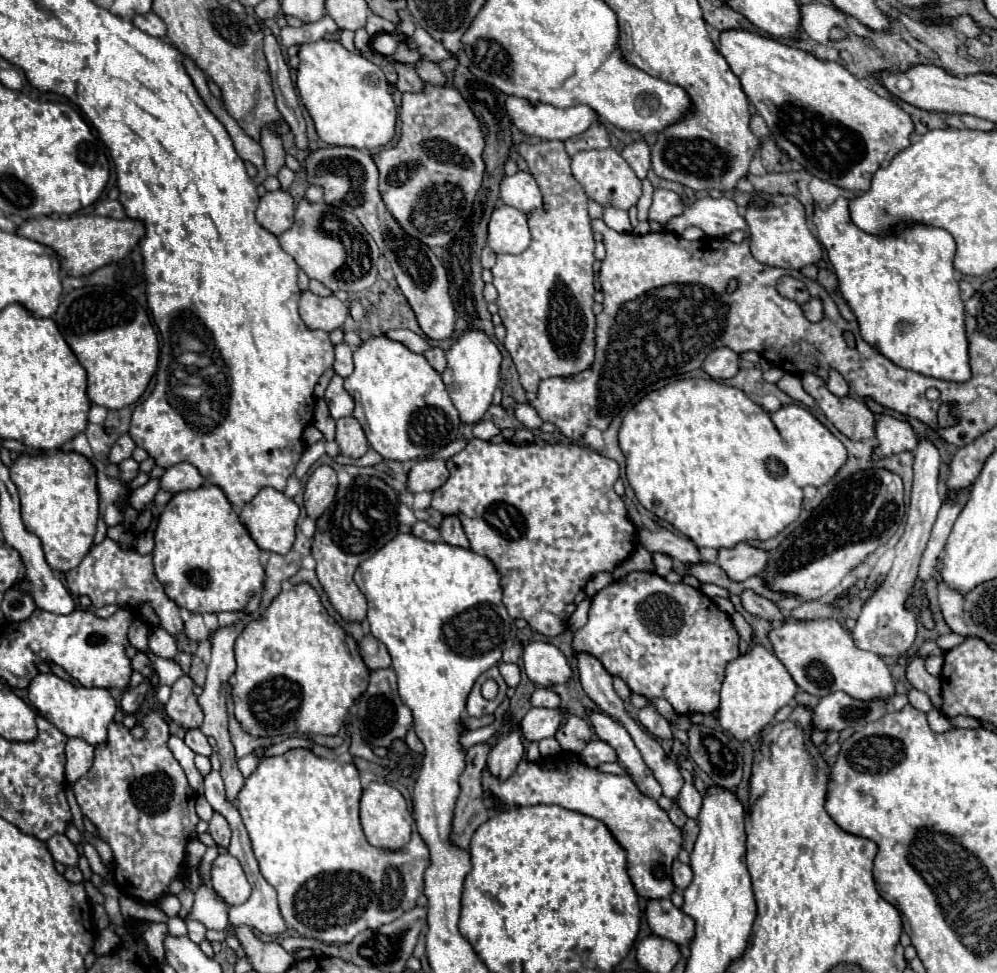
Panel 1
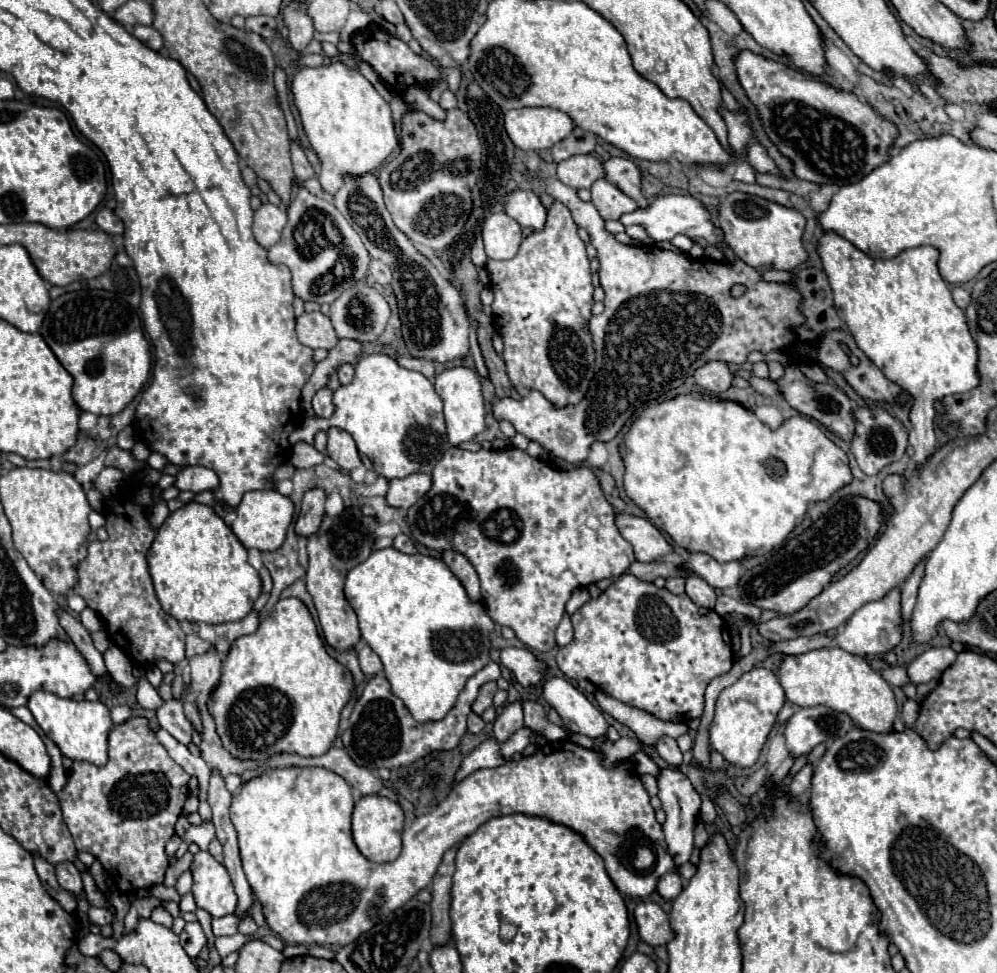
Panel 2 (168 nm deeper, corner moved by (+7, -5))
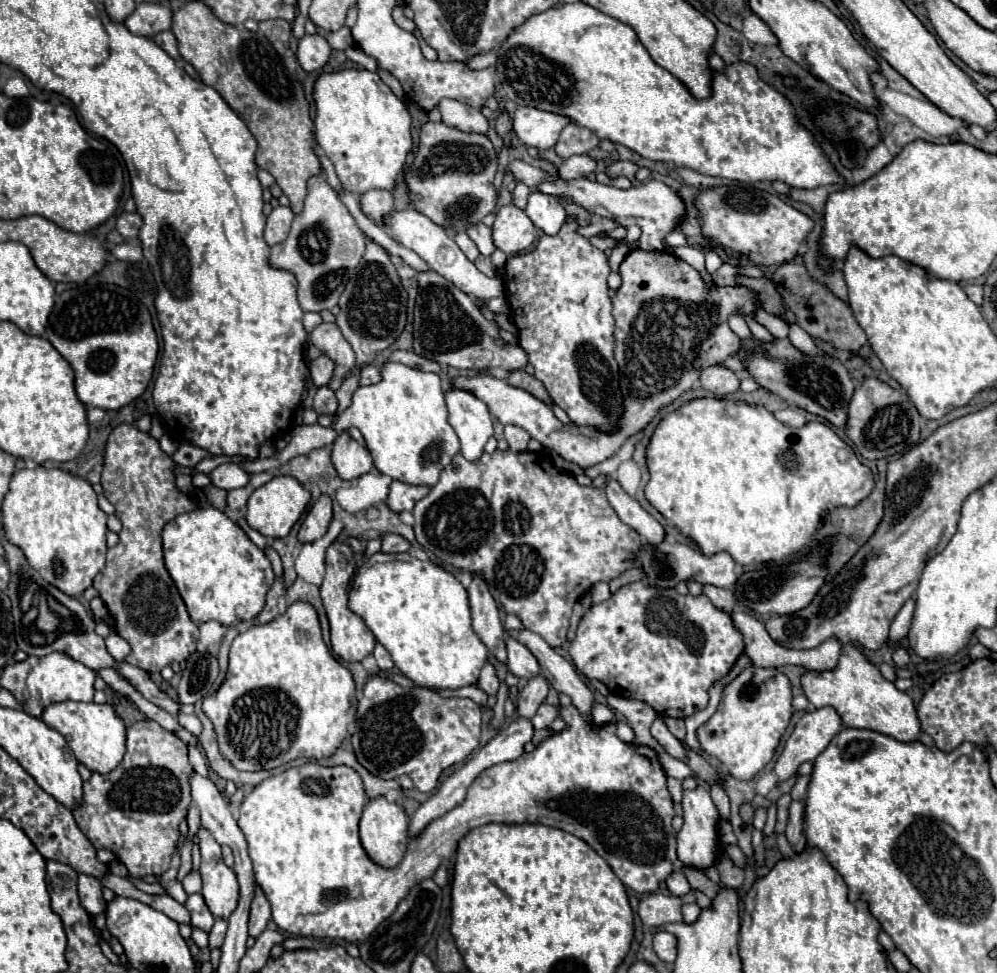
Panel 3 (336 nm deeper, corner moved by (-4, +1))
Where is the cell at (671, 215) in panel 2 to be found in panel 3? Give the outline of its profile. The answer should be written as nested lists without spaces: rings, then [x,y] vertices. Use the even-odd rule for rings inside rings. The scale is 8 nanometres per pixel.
[[[557,179],[557,181],[543,181],[535,189],[545,195],[569,199],[571,203],[583,207],[587,213],[595,213],[599,217],[613,219],[613,221],[617,221],[617,225],[623,225],[623,227],[639,225],[641,237],[639,237],[637,249],[643,249],[643,251],[663,251],[661,239],[675,229],[677,221],[681,221],[685,217],[683,201],[671,187],[667,187],[661,181],[649,181],[649,183],[633,185],[629,189],[617,189],[617,187],[603,185],[597,181],[589,181],[589,179],[571,179],[571,181]]]

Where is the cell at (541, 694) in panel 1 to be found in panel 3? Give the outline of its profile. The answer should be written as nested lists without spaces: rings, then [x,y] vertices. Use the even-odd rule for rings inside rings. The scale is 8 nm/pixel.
[[[543,703],[543,705],[537,709],[537,713],[535,713],[535,717],[531,719],[531,723],[533,723],[535,729],[547,729],[553,719],[557,719],[557,709],[555,709],[553,705]]]

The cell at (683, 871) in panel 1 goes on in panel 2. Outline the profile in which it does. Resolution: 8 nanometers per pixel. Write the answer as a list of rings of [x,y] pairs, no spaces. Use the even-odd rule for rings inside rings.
[[[666,873],[666,875],[662,875],[660,879],[658,879],[658,893],[664,897],[664,899],[674,899],[674,897],[678,897],[680,895],[680,891],[682,891],[682,879],[680,879],[680,875],[678,873]]]

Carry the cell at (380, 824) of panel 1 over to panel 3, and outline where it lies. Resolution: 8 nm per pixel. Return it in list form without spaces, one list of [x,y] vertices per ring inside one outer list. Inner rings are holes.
[[[375,797],[371,799],[361,815],[361,823],[359,823],[359,835],[361,835],[361,845],[367,851],[369,859],[385,869],[397,867],[401,863],[401,859],[405,857],[407,845],[409,845],[409,835],[407,835],[407,815],[403,811],[403,807],[399,807],[397,803],[389,803],[385,797]]]

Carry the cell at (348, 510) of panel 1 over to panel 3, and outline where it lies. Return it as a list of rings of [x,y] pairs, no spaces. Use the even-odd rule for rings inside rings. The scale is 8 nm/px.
[[[351,537],[345,541],[331,543],[327,549],[327,559],[325,559],[327,571],[325,571],[325,579],[321,585],[321,599],[323,599],[329,627],[331,627],[331,649],[335,655],[339,655],[343,661],[349,661],[349,663],[363,661],[367,655],[373,653],[373,647],[375,647],[375,637],[367,629],[363,619],[347,609],[347,591],[349,591],[351,579],[361,563],[363,563],[363,547],[361,547],[359,539]]]

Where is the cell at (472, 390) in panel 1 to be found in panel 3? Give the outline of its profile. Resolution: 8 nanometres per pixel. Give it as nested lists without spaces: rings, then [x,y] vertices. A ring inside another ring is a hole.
[[[459,389],[445,393],[449,409],[449,425],[455,429],[461,441],[461,455],[469,461],[477,461],[483,455],[483,447],[493,435],[493,423],[489,409],[475,395]]]

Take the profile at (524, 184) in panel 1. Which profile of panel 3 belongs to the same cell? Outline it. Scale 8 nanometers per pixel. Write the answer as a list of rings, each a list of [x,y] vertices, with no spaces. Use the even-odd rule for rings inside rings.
[[[533,191],[529,195],[527,203],[527,217],[533,221],[537,229],[541,229],[545,235],[557,235],[557,231],[567,221],[567,211],[559,203],[559,199]]]

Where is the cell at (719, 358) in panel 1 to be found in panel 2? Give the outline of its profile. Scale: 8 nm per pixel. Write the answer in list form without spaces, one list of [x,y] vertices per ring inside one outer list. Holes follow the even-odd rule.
[[[710,361],[694,371],[694,379],[708,393],[720,395],[732,385],[732,373],[724,361]]]

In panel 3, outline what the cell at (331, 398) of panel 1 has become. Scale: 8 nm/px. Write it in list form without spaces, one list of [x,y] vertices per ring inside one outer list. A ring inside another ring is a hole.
[[[319,387],[317,395],[313,399],[313,409],[317,415],[333,415],[337,409],[335,393],[329,387]]]

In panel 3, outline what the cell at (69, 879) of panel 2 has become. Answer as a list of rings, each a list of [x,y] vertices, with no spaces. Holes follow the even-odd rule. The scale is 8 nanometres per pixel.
[[[79,875],[79,897],[81,897],[81,905],[83,909],[97,917],[105,911],[105,899],[101,893],[101,881],[89,875]]]

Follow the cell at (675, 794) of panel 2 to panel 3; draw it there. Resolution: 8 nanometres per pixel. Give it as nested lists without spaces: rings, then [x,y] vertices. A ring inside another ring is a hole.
[[[697,787],[695,791],[683,793],[683,827],[677,833],[677,857],[685,867],[693,869],[707,869],[715,865],[719,857],[719,835],[717,835],[717,823],[719,813],[713,805],[709,791],[705,787]]]

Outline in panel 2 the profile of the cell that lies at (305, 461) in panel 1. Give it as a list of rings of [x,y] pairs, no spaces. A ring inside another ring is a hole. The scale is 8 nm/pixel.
[[[384,353],[362,357],[354,365],[354,371],[352,383],[340,385],[334,391],[334,415],[330,419],[306,419],[292,433],[292,443],[304,441],[312,445],[318,429],[328,431],[330,427],[340,427],[354,437],[358,451],[372,461],[378,475],[396,479],[416,471],[432,473],[442,453],[452,447],[446,437],[442,399],[434,391],[432,381],[422,373],[400,367],[396,359]]]

